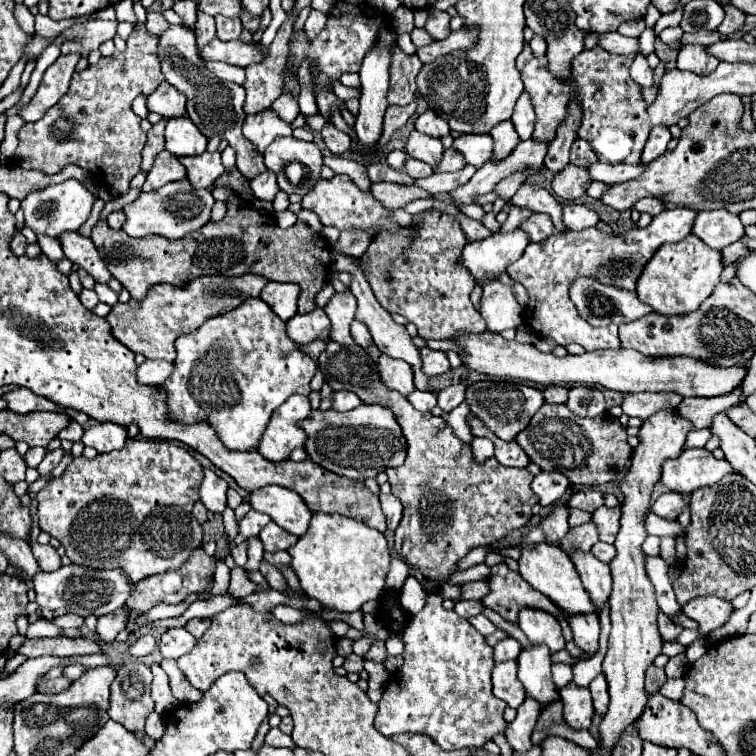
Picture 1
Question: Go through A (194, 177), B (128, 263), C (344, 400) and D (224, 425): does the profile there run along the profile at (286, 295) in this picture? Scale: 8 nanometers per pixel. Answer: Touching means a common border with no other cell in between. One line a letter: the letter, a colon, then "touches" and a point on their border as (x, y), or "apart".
A: apart
B: touches (293, 283)
C: apart
D: touches (271, 309)

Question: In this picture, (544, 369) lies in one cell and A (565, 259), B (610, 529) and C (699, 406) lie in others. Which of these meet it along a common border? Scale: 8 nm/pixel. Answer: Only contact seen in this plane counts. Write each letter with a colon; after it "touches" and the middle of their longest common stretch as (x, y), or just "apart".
A: touches (602, 348)
B: apart
C: touches (711, 397)

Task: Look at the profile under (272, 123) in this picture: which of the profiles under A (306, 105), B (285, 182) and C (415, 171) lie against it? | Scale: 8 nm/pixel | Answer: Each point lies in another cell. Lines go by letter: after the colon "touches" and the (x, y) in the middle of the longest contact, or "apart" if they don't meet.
A: apart
B: touches (274, 139)
C: apart

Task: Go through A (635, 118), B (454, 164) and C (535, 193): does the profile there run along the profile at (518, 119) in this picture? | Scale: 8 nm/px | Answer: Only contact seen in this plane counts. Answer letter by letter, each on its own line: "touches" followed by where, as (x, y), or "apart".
A: touches (534, 112)
B: apart
C: apart

